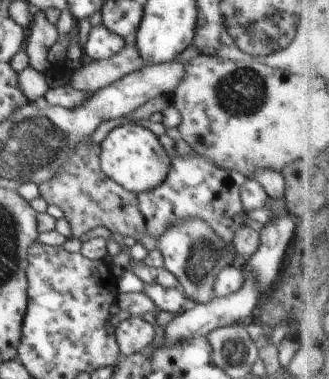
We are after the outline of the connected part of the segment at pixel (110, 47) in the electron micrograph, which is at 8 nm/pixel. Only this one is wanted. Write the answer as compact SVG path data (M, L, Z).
M102 23L91 27L88 37L83 39L83 52L93 60L110 59L122 51L125 41L114 31L106 29Z

